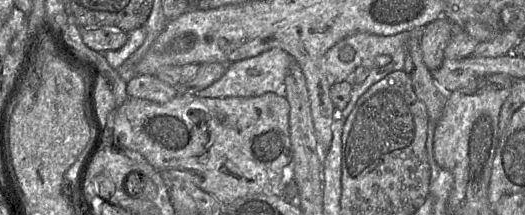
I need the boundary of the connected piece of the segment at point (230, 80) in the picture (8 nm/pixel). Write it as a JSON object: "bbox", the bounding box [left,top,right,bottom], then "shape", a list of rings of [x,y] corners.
{"bbox":[195,48,294,98],"shape":[[[272,48],[257,56],[230,63],[223,76],[195,95],[203,98],[256,97],[268,92],[281,93],[285,76],[294,58],[280,48]]]}

